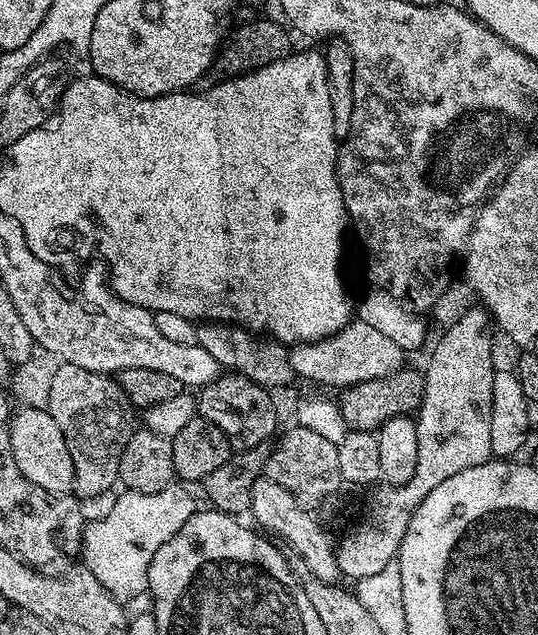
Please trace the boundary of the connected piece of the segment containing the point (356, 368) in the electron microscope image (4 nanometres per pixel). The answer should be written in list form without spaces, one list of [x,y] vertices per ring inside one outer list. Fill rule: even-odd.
[[[351,320],[332,336],[322,338],[318,342],[299,342],[289,351],[291,368],[300,379],[319,382],[322,386],[338,386],[347,388],[356,386],[362,381],[380,380],[401,370],[408,358],[407,351],[400,348],[380,328],[372,328],[372,324],[364,324],[360,320]]]

